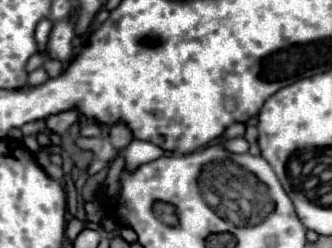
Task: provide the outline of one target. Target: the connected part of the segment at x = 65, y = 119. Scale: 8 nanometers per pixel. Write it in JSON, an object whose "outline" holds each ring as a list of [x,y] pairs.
{"outline":[[[69,109],[69,111],[63,111],[63,113],[57,113],[57,115],[51,115],[45,123],[51,131],[55,133],[63,133],[69,125],[73,125],[75,121],[79,119],[79,111],[77,109]]]}

